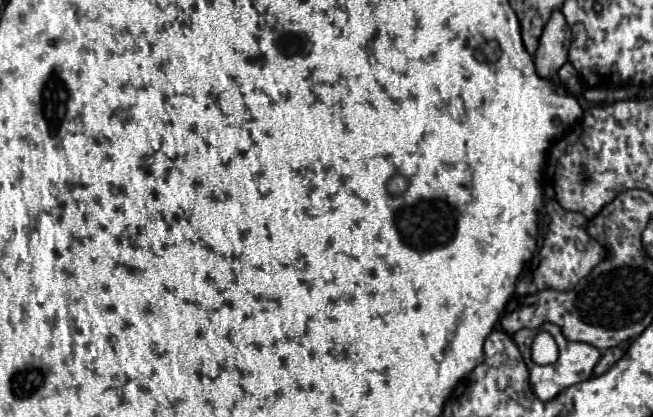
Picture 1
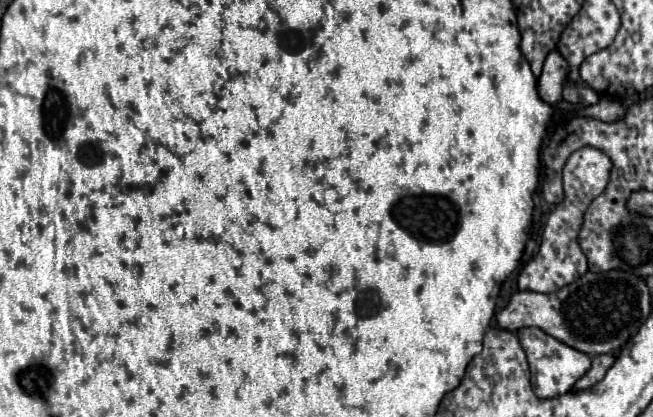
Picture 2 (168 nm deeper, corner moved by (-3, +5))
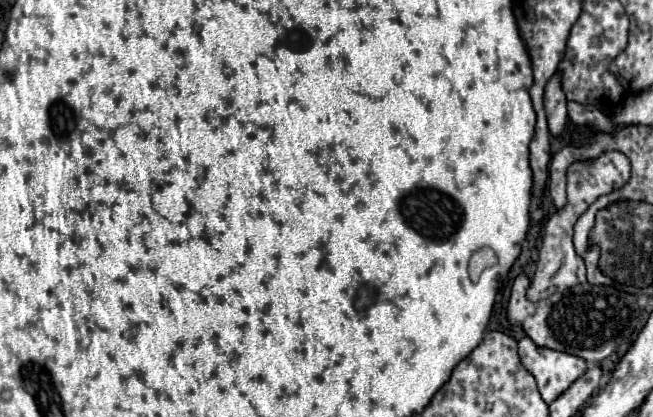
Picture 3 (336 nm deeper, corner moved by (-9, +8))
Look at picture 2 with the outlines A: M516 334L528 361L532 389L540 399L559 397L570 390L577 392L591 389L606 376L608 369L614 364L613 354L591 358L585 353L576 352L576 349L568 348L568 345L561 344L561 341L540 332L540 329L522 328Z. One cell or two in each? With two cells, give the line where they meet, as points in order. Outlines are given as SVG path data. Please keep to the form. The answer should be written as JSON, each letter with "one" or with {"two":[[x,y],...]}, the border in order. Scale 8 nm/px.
{"A":{"two":[[591,358],[589,367],[575,382],[573,389]]}}

